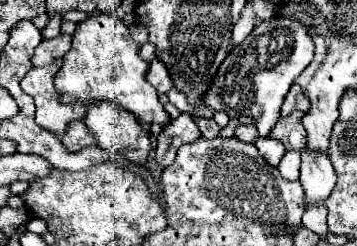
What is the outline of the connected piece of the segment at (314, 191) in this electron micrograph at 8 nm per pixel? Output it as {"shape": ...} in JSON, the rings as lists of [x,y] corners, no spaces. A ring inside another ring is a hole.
{"shape":[[[301,150],[301,184],[305,190],[305,208],[325,202],[335,188],[335,170],[325,154]]]}

